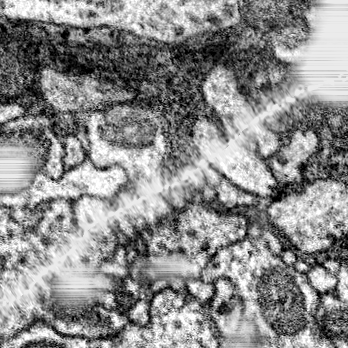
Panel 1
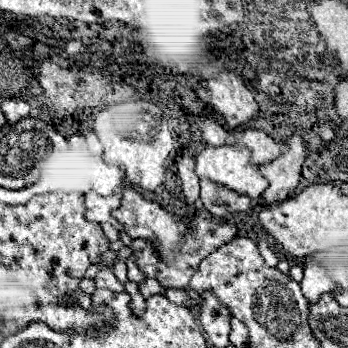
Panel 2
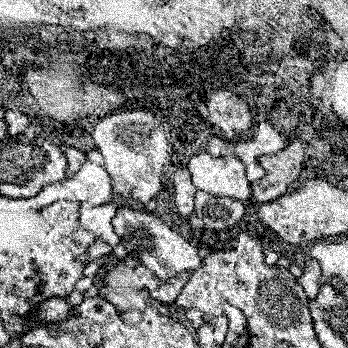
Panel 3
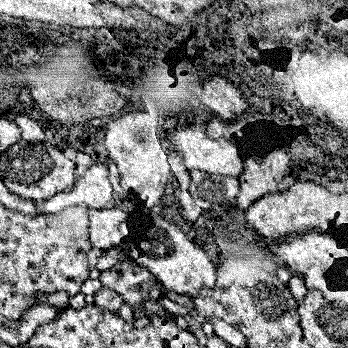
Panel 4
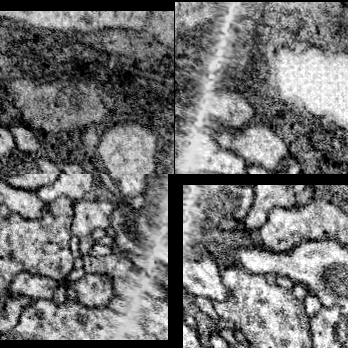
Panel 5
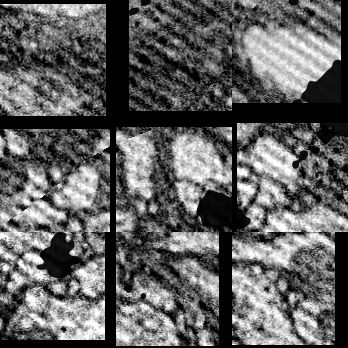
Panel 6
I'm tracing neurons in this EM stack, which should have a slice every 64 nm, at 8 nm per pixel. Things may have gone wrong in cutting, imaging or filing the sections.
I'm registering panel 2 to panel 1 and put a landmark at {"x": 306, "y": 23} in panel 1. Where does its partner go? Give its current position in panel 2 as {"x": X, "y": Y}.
{"x": 312, "y": 19}

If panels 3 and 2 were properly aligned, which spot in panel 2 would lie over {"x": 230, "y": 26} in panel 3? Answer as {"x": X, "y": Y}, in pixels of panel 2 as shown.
{"x": 233, "y": 16}

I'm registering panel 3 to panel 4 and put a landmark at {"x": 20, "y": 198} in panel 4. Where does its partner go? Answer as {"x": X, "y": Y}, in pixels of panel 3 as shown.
{"x": 10, "y": 197}

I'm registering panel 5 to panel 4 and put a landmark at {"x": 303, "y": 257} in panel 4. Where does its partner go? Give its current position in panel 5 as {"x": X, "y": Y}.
{"x": 320, "y": 270}

